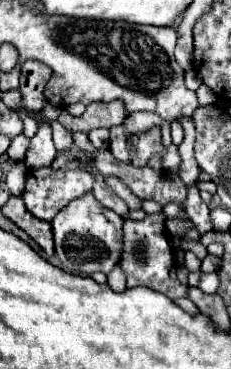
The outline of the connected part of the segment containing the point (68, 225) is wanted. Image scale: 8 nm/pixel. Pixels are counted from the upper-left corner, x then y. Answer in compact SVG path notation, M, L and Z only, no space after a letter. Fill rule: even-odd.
M91 192L69 202L69 206L65 206L65 210L61 210L51 224L55 234L55 254L61 260L61 268L65 272L73 272L79 276L89 276L93 272L109 274L111 268L119 262L121 216L101 206Z

